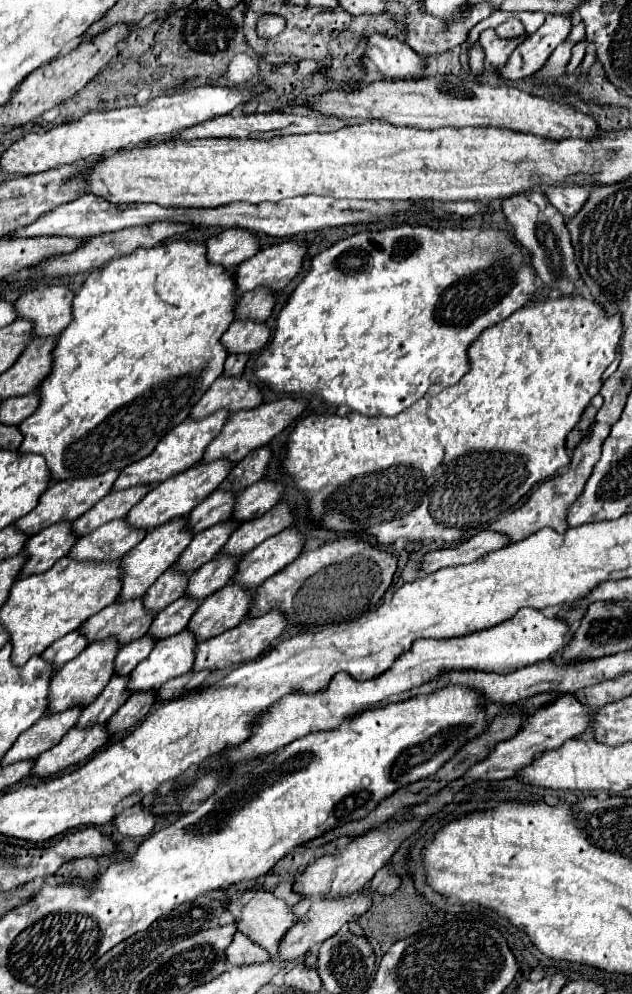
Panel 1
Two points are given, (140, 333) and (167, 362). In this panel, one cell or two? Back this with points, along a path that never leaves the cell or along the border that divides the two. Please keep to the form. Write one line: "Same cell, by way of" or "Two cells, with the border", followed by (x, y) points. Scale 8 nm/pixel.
Same cell, by way of (158, 342), (164, 359)

